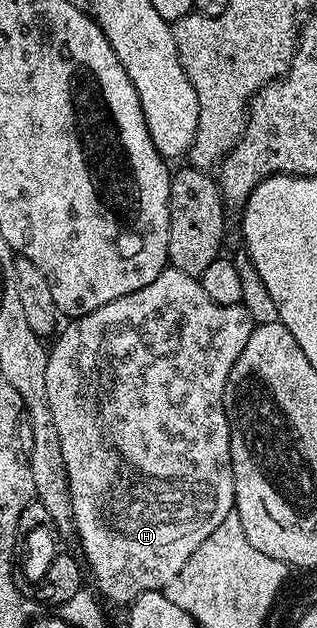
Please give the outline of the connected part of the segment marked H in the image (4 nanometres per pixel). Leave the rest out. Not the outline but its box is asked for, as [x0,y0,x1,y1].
[47,267,255,603]

